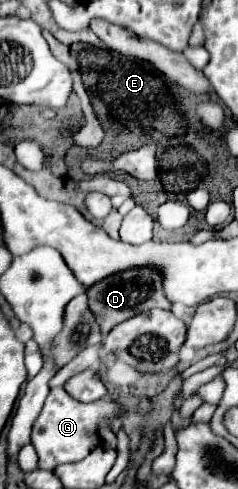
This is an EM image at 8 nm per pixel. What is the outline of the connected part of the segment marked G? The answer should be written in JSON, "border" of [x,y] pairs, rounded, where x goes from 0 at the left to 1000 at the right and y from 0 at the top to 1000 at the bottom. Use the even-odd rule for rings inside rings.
{"border":[[[261,791],[218,796],[168,853],[134,873],[134,910],[160,926],[160,955],[218,963],[269,947],[345,943],[403,914],[420,894],[420,869],[471,877],[479,869],[513,869],[521,853],[529,853],[529,832],[454,812],[412,816],[395,824],[336,824],[303,816]]]}

